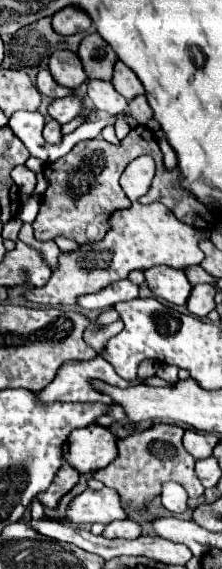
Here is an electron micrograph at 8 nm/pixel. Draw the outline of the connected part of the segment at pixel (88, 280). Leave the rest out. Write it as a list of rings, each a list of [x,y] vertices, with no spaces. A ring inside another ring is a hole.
[[[133,203],[133,207],[125,211],[115,211],[109,223],[111,231],[103,241],[81,245],[79,253],[59,253],[59,265],[53,269],[49,283],[41,289],[27,289],[23,297],[41,305],[75,305],[79,295],[101,291],[103,287],[125,279],[133,269],[151,269],[155,265],[187,269],[203,261],[199,241],[205,237],[205,231],[187,227],[161,203]]]

